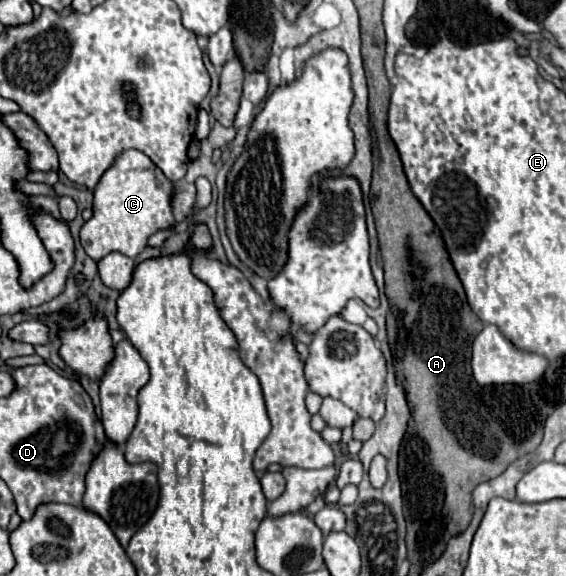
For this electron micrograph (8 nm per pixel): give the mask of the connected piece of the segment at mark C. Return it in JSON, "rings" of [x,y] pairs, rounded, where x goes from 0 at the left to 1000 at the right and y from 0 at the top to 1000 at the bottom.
{"rings":[[[223,260],[205,274],[201,288],[184,299],[166,326],[163,378],[141,396],[145,431],[163,451],[177,451],[194,438],[216,438],[226,448],[240,448],[272,403],[307,389],[300,340],[304,316],[272,288],[272,281],[244,260]]]}

